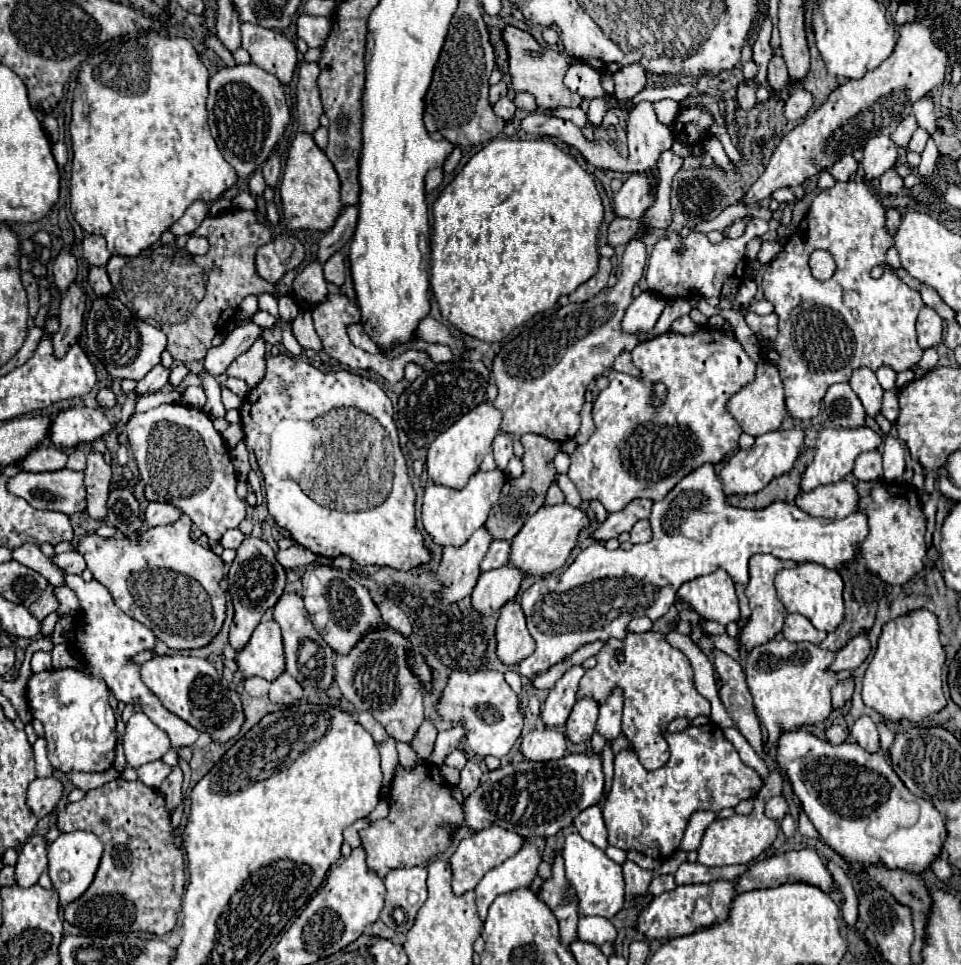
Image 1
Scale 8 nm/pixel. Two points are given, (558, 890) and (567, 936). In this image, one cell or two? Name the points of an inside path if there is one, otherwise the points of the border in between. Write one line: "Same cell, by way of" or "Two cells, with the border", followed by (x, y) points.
Same cell, by way of (573, 907), (570, 924)

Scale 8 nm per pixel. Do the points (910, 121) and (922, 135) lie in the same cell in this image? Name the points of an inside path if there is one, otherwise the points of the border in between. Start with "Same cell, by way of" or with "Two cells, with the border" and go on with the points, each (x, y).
Two cells, with the border (904, 151), (907, 149), (908, 143), (910, 142), (912, 135), (916, 132), (916, 129), (918, 129), (919, 126)

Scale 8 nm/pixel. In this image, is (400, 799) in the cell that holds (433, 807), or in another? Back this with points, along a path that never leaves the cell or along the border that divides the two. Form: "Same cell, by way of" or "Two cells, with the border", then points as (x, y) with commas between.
Same cell, by way of (417, 804)

